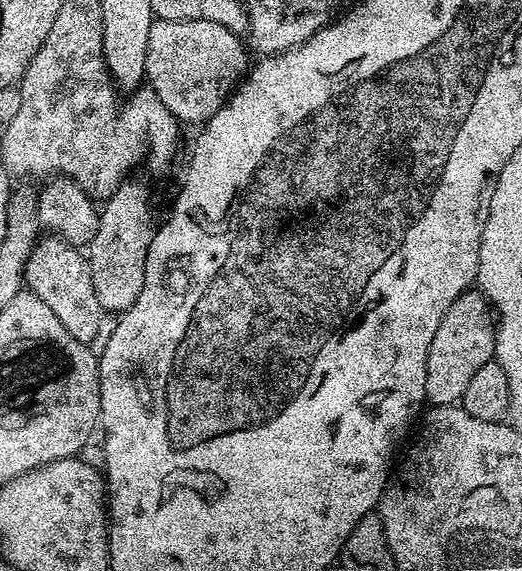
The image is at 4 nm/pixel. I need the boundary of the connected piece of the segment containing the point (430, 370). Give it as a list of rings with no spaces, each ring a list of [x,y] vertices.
[[[467,290],[454,299],[440,326],[436,326],[436,338],[432,338],[426,355],[426,398],[431,405],[454,406],[461,401],[476,370],[495,359],[495,331],[491,305],[481,291]]]

